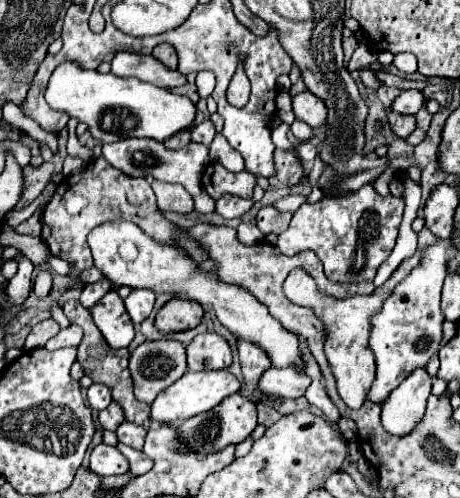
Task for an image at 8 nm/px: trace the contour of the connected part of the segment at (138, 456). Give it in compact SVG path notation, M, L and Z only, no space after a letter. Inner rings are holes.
M117 444L117 448L119 448L119 452L129 460L129 464L131 464L131 474L139 476L139 474L145 474L145 472L149 472L149 470L153 468L153 460L151 460L145 452L133 450L131 446L125 446L125 444Z

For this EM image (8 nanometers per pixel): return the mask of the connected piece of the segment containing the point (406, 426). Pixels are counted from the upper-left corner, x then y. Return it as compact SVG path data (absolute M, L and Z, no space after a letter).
M415 370L387 398L381 410L383 428L389 434L405 436L423 418L427 398L431 394L431 378L427 370Z

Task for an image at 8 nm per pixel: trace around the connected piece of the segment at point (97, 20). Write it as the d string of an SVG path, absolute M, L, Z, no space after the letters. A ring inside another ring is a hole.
M102 2L96 3L89 18L89 27L95 33L100 33L105 28L105 20L103 14L101 14L101 6Z

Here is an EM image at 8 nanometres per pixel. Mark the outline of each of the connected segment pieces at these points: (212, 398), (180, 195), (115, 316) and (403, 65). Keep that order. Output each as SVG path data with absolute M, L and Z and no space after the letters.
M219 370L219 372L185 372L175 384L171 384L167 390L163 390L153 406L151 406L151 418L159 422L181 422L187 420L195 414L207 412L215 408L223 398L239 392L241 382L229 372L229 370Z
M153 182L153 192L157 196L157 204L161 212L179 212L189 214L193 212L193 200L191 194L181 184L169 184L169 182Z
M109 290L99 304L91 308L93 320L111 348L127 348L135 338L133 322L125 310L121 296Z
M397 54L393 60L395 68L405 72L405 74L415 74L417 72L417 58L413 54Z

